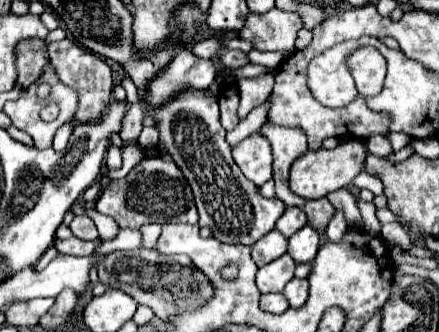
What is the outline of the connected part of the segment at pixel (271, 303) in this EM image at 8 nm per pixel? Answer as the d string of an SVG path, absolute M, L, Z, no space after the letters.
M262 294L260 308L272 314L282 314L284 310L288 310L288 300L284 298L284 294Z

